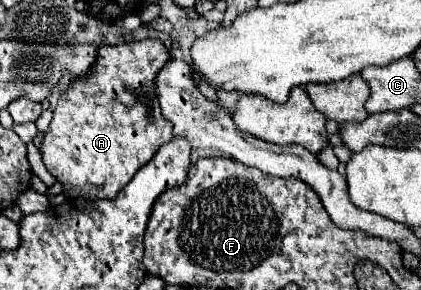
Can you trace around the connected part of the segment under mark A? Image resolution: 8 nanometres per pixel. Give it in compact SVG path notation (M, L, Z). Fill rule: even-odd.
M161 40L101 46L97 68L93 68L85 80L73 80L67 92L59 98L59 104L53 110L53 120L41 144L41 154L47 170L57 178L59 184L63 184L63 194L67 198L117 198L119 190L127 186L133 174L173 138L173 128L167 120L163 120L157 98L153 96L153 76L157 76L157 68L161 68L165 60L169 60L169 52ZM136 94L141 94L141 101Z

